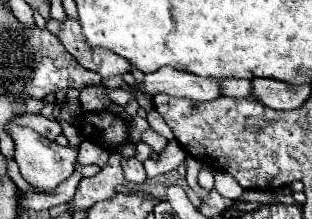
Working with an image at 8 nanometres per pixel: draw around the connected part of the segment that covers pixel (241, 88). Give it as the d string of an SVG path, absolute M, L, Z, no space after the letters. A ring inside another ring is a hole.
M221 80L219 82L221 96L231 96L231 98L247 98L251 96L251 80Z

